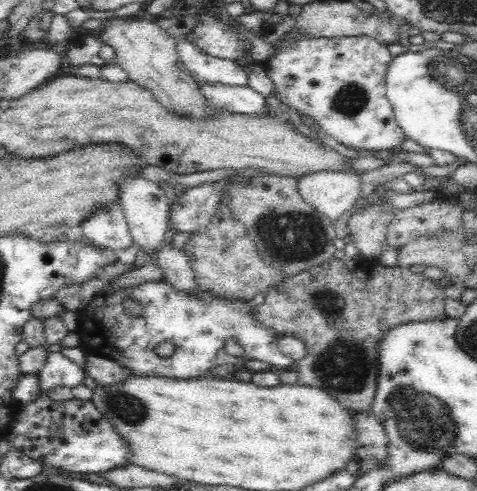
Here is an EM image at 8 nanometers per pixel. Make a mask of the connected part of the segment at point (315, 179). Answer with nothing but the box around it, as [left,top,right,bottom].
[297,171,360,228]

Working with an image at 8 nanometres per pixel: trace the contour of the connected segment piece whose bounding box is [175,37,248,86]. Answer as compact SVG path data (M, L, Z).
M186 37L175 38L175 52L194 80L202 81L202 84L247 85L246 72L240 64L230 59L214 58Z

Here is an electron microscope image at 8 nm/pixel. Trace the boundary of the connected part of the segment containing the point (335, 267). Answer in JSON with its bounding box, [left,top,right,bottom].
[256,258,446,411]

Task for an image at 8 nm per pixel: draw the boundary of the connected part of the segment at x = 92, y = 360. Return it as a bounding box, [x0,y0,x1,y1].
[82,354,130,386]

